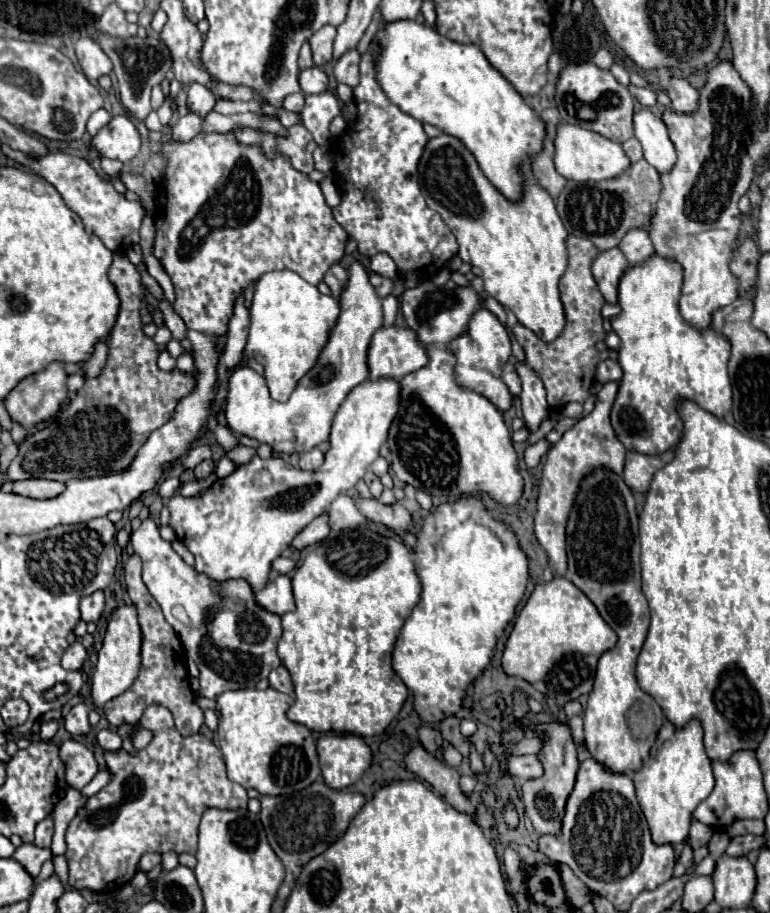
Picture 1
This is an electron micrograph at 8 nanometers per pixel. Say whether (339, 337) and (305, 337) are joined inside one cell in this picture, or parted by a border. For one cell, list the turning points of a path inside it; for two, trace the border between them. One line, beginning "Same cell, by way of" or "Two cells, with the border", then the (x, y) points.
Two cells, with the border (293, 391), (299, 384), (300, 378), (314, 367), (322, 348), (324, 348), (328, 341), (330, 330), (334, 327), (340, 315), (338, 299)

